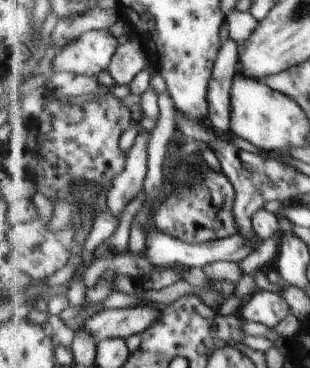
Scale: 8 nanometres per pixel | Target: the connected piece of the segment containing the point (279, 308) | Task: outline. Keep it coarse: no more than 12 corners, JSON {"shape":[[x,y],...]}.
{"shape":[[257,290],[237,314],[277,327],[293,313],[287,299]]}

